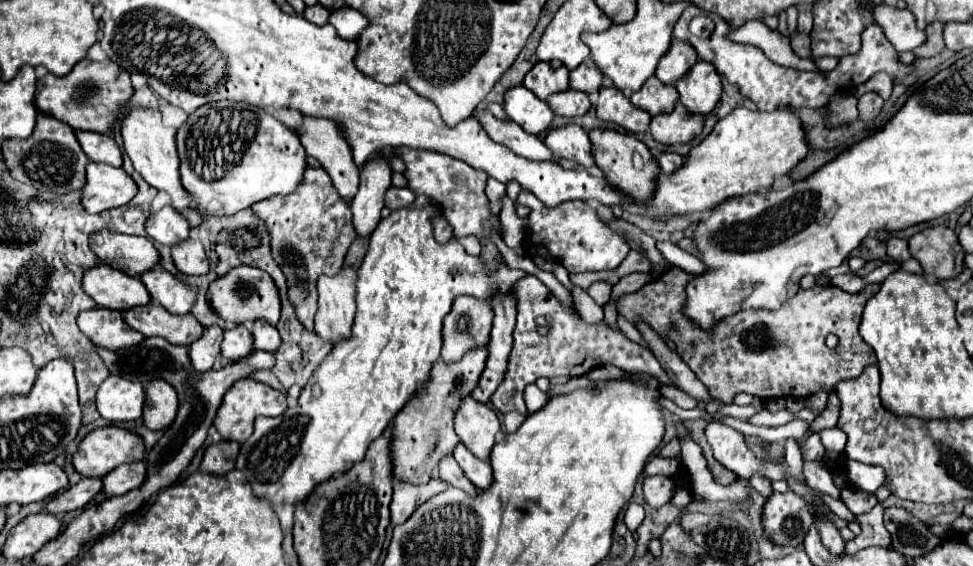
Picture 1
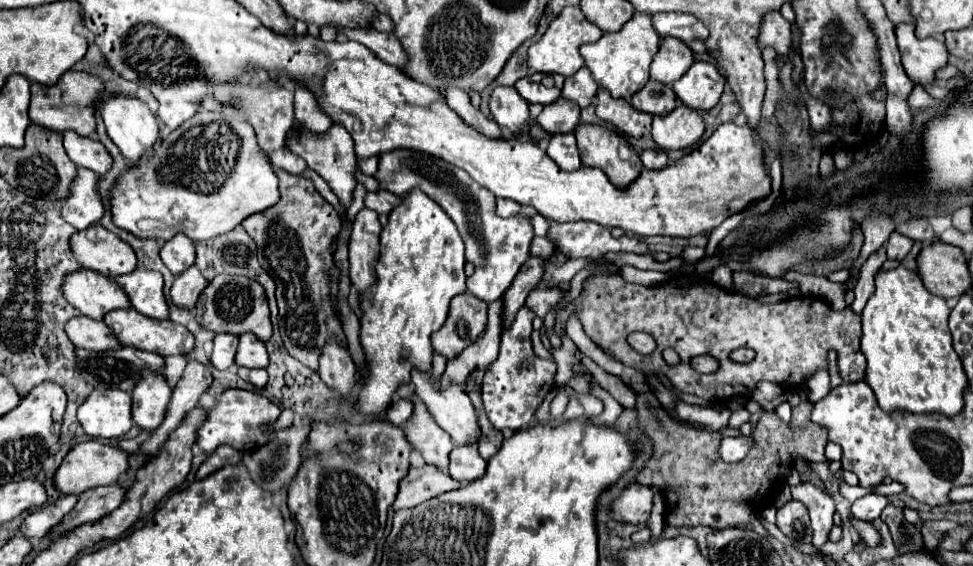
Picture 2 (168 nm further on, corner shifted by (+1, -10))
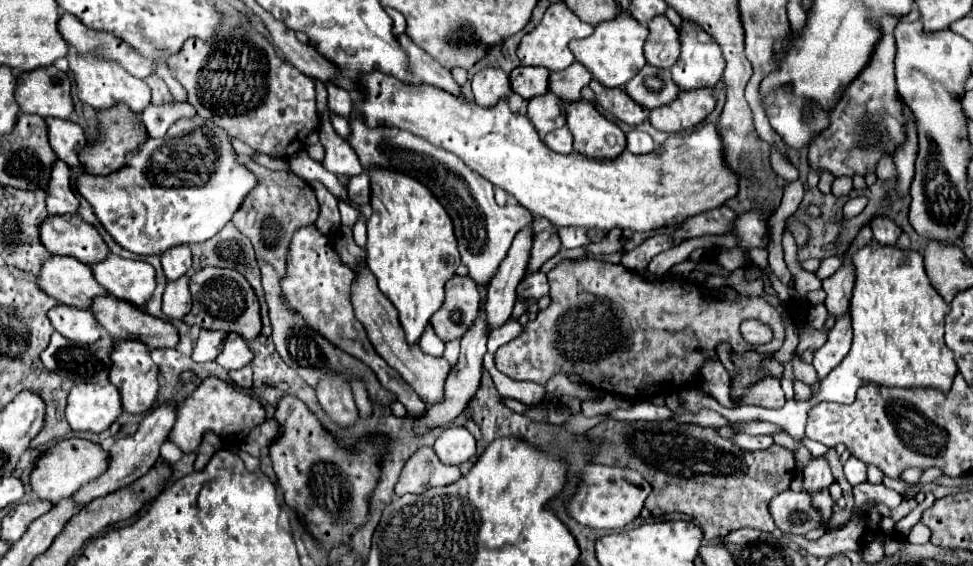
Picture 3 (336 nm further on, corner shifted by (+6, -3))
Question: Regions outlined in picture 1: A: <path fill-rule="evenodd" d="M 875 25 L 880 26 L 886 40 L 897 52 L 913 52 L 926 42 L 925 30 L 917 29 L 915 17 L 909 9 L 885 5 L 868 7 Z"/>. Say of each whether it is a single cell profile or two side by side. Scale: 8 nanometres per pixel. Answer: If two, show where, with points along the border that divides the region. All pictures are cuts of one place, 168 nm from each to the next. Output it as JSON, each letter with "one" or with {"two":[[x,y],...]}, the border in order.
{"A":"one"}

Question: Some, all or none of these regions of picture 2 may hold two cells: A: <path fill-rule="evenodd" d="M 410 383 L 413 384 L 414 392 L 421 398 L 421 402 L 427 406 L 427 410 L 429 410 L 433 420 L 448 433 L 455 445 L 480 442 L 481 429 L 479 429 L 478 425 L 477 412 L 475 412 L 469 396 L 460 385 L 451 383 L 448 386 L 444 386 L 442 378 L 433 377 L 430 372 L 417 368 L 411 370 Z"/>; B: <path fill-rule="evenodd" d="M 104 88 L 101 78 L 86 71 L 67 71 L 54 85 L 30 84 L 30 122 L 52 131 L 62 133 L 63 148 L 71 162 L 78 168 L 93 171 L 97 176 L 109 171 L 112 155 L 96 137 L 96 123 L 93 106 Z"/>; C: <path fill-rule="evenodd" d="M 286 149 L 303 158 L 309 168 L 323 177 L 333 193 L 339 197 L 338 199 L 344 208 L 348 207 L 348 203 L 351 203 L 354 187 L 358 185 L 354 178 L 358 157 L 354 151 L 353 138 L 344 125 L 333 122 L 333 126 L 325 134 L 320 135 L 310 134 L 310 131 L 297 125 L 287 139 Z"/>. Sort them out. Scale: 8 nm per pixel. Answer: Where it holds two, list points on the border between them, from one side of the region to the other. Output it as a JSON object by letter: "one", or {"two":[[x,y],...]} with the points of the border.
{"A":"one","B":{"two":[[62,133],[70,129],[83,136],[95,137]]},"C":"one"}

